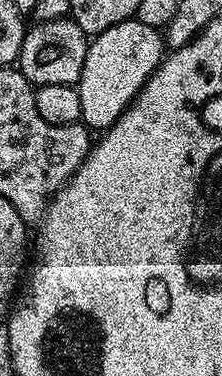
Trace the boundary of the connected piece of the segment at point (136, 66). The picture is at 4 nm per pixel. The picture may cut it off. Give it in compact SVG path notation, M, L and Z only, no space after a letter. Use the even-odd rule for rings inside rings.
M136 18L119 22L92 37L83 62L83 74L75 85L81 120L93 130L109 129L140 94L141 87L149 81L149 75L160 66L162 59L162 33Z

